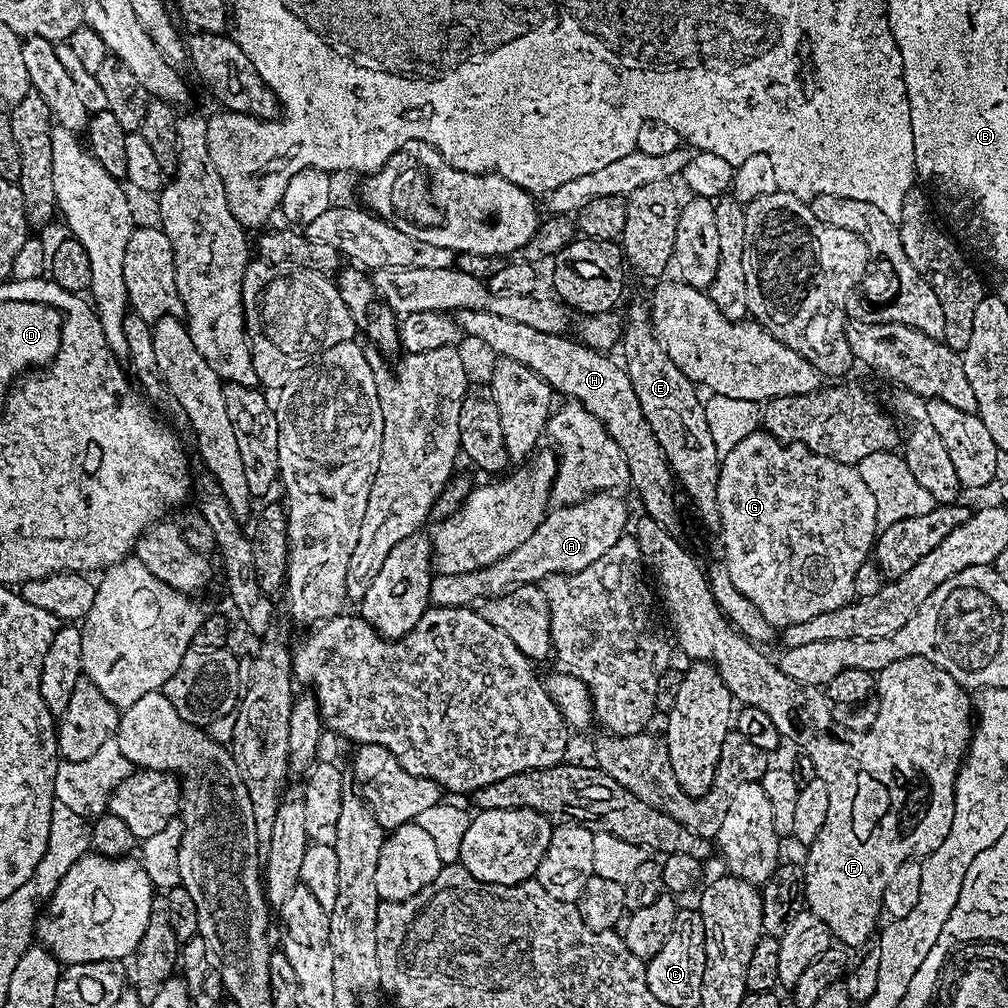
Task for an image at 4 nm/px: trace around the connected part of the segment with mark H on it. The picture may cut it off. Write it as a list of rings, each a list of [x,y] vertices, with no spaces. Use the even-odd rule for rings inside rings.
[[[460,308],[455,318],[464,336],[474,336],[486,342],[497,357],[514,362],[522,362],[522,366],[530,366],[534,374],[538,374],[550,385],[553,393],[580,403],[609,432],[614,441],[621,447],[629,467],[631,487],[636,487],[640,495],[643,511],[654,522],[662,522],[668,529],[679,529],[680,504],[676,501],[678,485],[672,475],[664,452],[658,446],[658,438],[654,438],[654,430],[650,430],[650,422],[646,422],[646,414],[642,414],[642,406],[638,406],[638,394],[634,394],[634,386],[630,386],[627,368],[611,360],[611,355],[595,348],[589,348],[579,339],[571,340],[568,334],[543,332],[534,330],[534,326],[525,326],[523,322],[514,322],[511,318],[502,318],[502,314],[482,310],[466,310]]]

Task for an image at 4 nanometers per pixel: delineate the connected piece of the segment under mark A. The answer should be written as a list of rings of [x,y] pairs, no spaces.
[[[602,491],[588,495],[587,498],[575,504],[561,505],[559,508],[551,509],[534,534],[526,542],[522,542],[516,550],[506,554],[505,558],[500,558],[491,563],[490,566],[471,571],[468,574],[435,575],[431,582],[430,602],[437,607],[471,607],[474,603],[500,596],[517,584],[539,583],[550,575],[572,575],[581,572],[591,563],[602,558],[602,555],[606,554],[607,550],[610,550],[610,547],[614,546],[614,543],[625,535],[626,524],[628,522],[629,525],[630,516],[628,520],[628,508],[620,496],[612,492]]]

